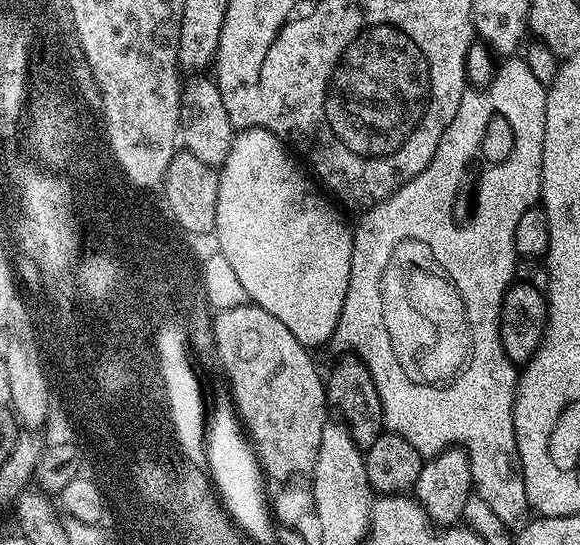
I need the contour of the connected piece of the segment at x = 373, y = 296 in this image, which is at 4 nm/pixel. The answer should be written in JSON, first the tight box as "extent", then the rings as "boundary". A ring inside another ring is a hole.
{"extent":[330,57,548,529],"boundary":[[[508,57],[508,58],[505,58],[505,59],[504,59],[504,60],[503,60],[503,62],[501,62],[501,63],[500,63],[500,64],[499,64],[499,66],[497,66],[497,69],[496,69],[496,78],[495,78],[495,79],[493,79],[493,80],[492,80],[492,82],[491,82],[491,83],[489,83],[489,84],[488,84],[488,86],[487,86],[487,87],[485,87],[485,88],[483,88],[483,89],[466,89],[466,90],[464,90],[464,92],[463,92],[463,93],[462,93],[462,105],[458,105],[458,113],[454,113],[454,121],[450,121],[450,125],[449,125],[449,126],[448,126],[448,128],[447,128],[447,129],[446,129],[446,133],[442,133],[442,141],[438,141],[438,149],[437,149],[437,150],[436,150],[436,152],[435,152],[435,153],[434,153],[434,157],[433,157],[433,158],[432,158],[432,160],[431,160],[431,161],[430,161],[430,165],[426,165],[426,169],[422,169],[422,173],[418,173],[418,177],[414,177],[414,178],[413,178],[413,179],[411,179],[411,180],[410,180],[410,181],[406,181],[406,182],[405,182],[405,183],[404,183],[404,184],[402,184],[402,186],[401,186],[401,187],[399,187],[399,189],[397,189],[397,191],[395,191],[395,193],[393,193],[393,194],[392,194],[392,195],[388,195],[388,196],[386,196],[386,197],[385,197],[385,199],[384,199],[384,200],[382,200],[382,201],[381,201],[381,202],[380,202],[380,203],[376,203],[376,204],[375,204],[375,205],[374,205],[374,206],[372,206],[372,207],[369,207],[369,208],[367,208],[367,210],[365,210],[365,211],[364,211],[364,212],[363,212],[363,214],[361,214],[361,215],[364,215],[364,216],[362,216],[362,217],[361,217],[361,219],[360,219],[360,224],[358,224],[358,225],[357,225],[357,224],[355,224],[355,227],[354,227],[354,234],[353,234],[353,236],[352,236],[352,244],[353,244],[353,248],[352,248],[352,256],[353,256],[353,257],[352,257],[352,264],[351,264],[351,265],[350,265],[350,271],[351,271],[351,272],[352,272],[352,276],[351,276],[351,277],[350,277],[350,285],[349,285],[349,286],[348,286],[348,288],[347,288],[347,289],[346,289],[346,297],[345,297],[345,298],[344,298],[344,304],[343,304],[343,305],[342,305],[342,313],[341,313],[341,314],[340,314],[340,320],[339,320],[339,321],[338,321],[338,323],[337,323],[337,325],[336,325],[336,327],[335,327],[335,329],[333,329],[333,330],[332,330],[332,335],[331,335],[331,338],[330,338],[330,343],[331,343],[331,346],[333,346],[333,345],[334,345],[334,346],[336,346],[336,347],[337,347],[337,349],[338,349],[338,350],[337,350],[337,352],[340,352],[340,353],[351,353],[351,354],[354,354],[354,355],[356,355],[356,356],[358,356],[358,358],[359,358],[359,359],[360,359],[360,360],[362,360],[362,362],[364,362],[364,363],[365,363],[365,365],[367,365],[367,366],[368,366],[368,368],[369,368],[369,369],[370,369],[370,373],[371,373],[371,374],[372,374],[372,376],[373,376],[373,377],[374,377],[374,385],[375,385],[375,386],[376,386],[376,388],[377,388],[377,389],[378,389],[378,397],[379,397],[379,398],[380,398],[380,400],[381,400],[381,401],[382,401],[382,417],[383,417],[383,418],[384,418],[384,425],[385,425],[385,428],[387,428],[387,430],[388,430],[388,431],[389,431],[389,432],[391,432],[391,434],[393,434],[393,435],[401,435],[401,436],[402,436],[402,437],[406,437],[406,441],[410,441],[410,445],[414,445],[414,449],[418,449],[418,453],[419,453],[419,454],[420,454],[420,455],[422,455],[422,456],[425,456],[425,457],[431,457],[431,456],[433,456],[433,455],[437,455],[437,454],[438,454],[438,453],[439,453],[439,452],[440,452],[440,451],[445,451],[445,450],[446,450],[446,448],[448,448],[448,447],[463,447],[463,448],[464,448],[464,450],[465,450],[465,451],[467,451],[467,452],[468,452],[468,460],[469,460],[469,461],[470,461],[470,473],[471,473],[471,474],[472,474],[472,486],[473,486],[473,488],[474,488],[474,491],[475,491],[475,494],[476,494],[476,495],[477,495],[477,496],[478,496],[478,498],[479,498],[479,499],[481,499],[481,500],[482,500],[482,501],[486,501],[486,505],[490,505],[490,509],[494,509],[494,513],[495,513],[495,514],[496,514],[496,516],[498,516],[498,517],[499,517],[499,518],[500,518],[500,519],[501,519],[501,521],[502,521],[502,525],[506,525],[506,526],[507,526],[507,527],[509,527],[509,529],[519,529],[519,528],[521,528],[521,527],[523,527],[523,526],[524,526],[524,524],[525,524],[525,522],[526,522],[526,520],[527,520],[527,519],[528,519],[528,518],[529,518],[529,515],[530,515],[530,508],[529,508],[529,506],[528,506],[528,498],[527,498],[527,497],[526,497],[526,485],[525,485],[525,484],[524,484],[524,474],[522,474],[522,472],[521,472],[521,471],[520,471],[520,458],[519,458],[519,457],[518,457],[518,449],[517,449],[517,448],[516,448],[516,438],[515,438],[515,437],[514,437],[514,413],[513,413],[513,412],[512,412],[512,410],[513,410],[513,409],[514,409],[514,397],[515,397],[515,396],[516,396],[516,380],[517,380],[517,378],[518,378],[518,367],[517,367],[517,364],[515,364],[515,363],[512,363],[512,362],[511,362],[511,361],[510,361],[510,357],[506,357],[506,356],[505,356],[505,355],[504,355],[504,350],[503,350],[503,349],[502,349],[502,341],[501,341],[501,340],[500,340],[500,310],[501,310],[501,309],[502,309],[502,301],[503,301],[503,300],[504,300],[504,294],[505,294],[505,293],[506,293],[506,292],[507,292],[507,291],[508,291],[508,289],[509,289],[509,287],[511,287],[511,286],[512,286],[512,284],[513,284],[513,282],[514,282],[514,276],[512,276],[512,274],[514,274],[514,273],[515,273],[515,271],[516,271],[516,263],[517,263],[517,264],[518,264],[518,256],[517,256],[517,253],[516,253],[516,250],[515,250],[515,249],[514,249],[514,229],[518,229],[518,221],[519,221],[519,219],[521,219],[521,218],[522,218],[522,213],[526,213],[526,209],[530,209],[530,208],[531,208],[531,207],[534,207],[534,206],[537,206],[537,204],[539,204],[539,203],[540,203],[540,178],[541,178],[541,177],[542,177],[542,141],[543,141],[543,140],[544,140],[544,134],[545,134],[545,133],[546,133],[546,97],[547,97],[547,96],[548,96],[548,93],[547,93],[547,90],[546,90],[546,85],[545,85],[545,83],[543,83],[543,82],[542,82],[542,81],[538,81],[538,77],[534,77],[534,73],[533,73],[533,71],[531,71],[531,69],[530,69],[530,65],[529,65],[529,64],[528,64],[528,63],[527,63],[527,62],[526,62],[526,61],[525,61],[525,59],[523,59],[523,57]],[[478,111],[486,111],[486,113],[484,113],[484,115],[489,115],[489,116],[490,116],[490,117],[491,117],[491,118],[492,118],[492,120],[495,120],[495,119],[496,119],[496,118],[497,118],[497,117],[499,117],[499,118],[500,118],[500,115],[501,115],[501,117],[502,117],[502,118],[504,118],[504,119],[505,119],[505,121],[506,121],[506,122],[508,122],[508,127],[509,127],[509,129],[510,129],[510,130],[512,130],[512,152],[510,152],[510,153],[509,153],[509,152],[507,152],[507,154],[505,154],[505,155],[504,155],[504,160],[503,160],[503,161],[502,161],[502,165],[501,165],[501,167],[499,167],[499,169],[498,169],[498,171],[497,171],[497,173],[489,173],[489,175],[488,175],[488,176],[485,176],[485,180],[484,180],[484,186],[483,186],[483,192],[482,192],[482,193],[481,193],[481,194],[480,194],[480,205],[479,205],[479,212],[478,212],[478,213],[475,213],[475,215],[474,215],[474,217],[473,217],[473,219],[472,219],[472,220],[471,220],[471,221],[470,221],[470,225],[467,225],[467,226],[463,226],[463,228],[462,228],[462,229],[458,229],[458,227],[457,227],[457,226],[453,226],[453,224],[452,224],[452,223],[449,223],[449,215],[448,215],[448,211],[449,211],[449,202],[450,202],[450,200],[451,200],[451,196],[452,196],[452,191],[453,191],[453,187],[454,187],[454,186],[455,186],[455,184],[456,184],[456,181],[457,181],[457,179],[460,179],[460,173],[461,173],[461,168],[462,168],[462,166],[463,166],[463,164],[464,164],[464,163],[465,163],[465,161],[466,161],[466,157],[467,157],[467,155],[472,155],[472,152],[473,152],[473,150],[474,150],[474,148],[476,148],[476,142],[477,142],[477,141],[478,141],[478,140],[479,140],[479,139],[480,139],[480,136],[482,136],[482,135],[483,135],[483,133],[482,133],[482,123],[478,123],[478,121],[476,121],[476,113],[478,113]],[[466,123],[478,123],[478,131],[476,131],[476,133],[472,133],[472,141],[464,141],[464,139],[458,139],[458,135],[462,135],[462,131],[464,131],[464,125],[466,125]],[[500,187],[508,187],[508,195],[504,195],[504,191],[500,191]],[[384,261],[388,261],[388,263],[386,263],[386,273],[382,273],[382,274],[381,274],[381,273],[380,273],[380,268],[381,268],[381,267],[383,267],[383,265],[384,265]],[[462,295],[472,295],[472,321],[471,321],[471,322],[470,322],[470,323],[469,323],[469,324],[468,324],[468,323],[467,323],[467,315],[466,315],[466,307],[465,307],[465,306],[464,306],[464,304],[463,304],[463,301],[462,301]],[[428,383],[448,383],[448,384],[446,384],[446,385],[445,385],[445,387],[431,387],[431,385],[430,385],[430,384],[428,384]]]}

